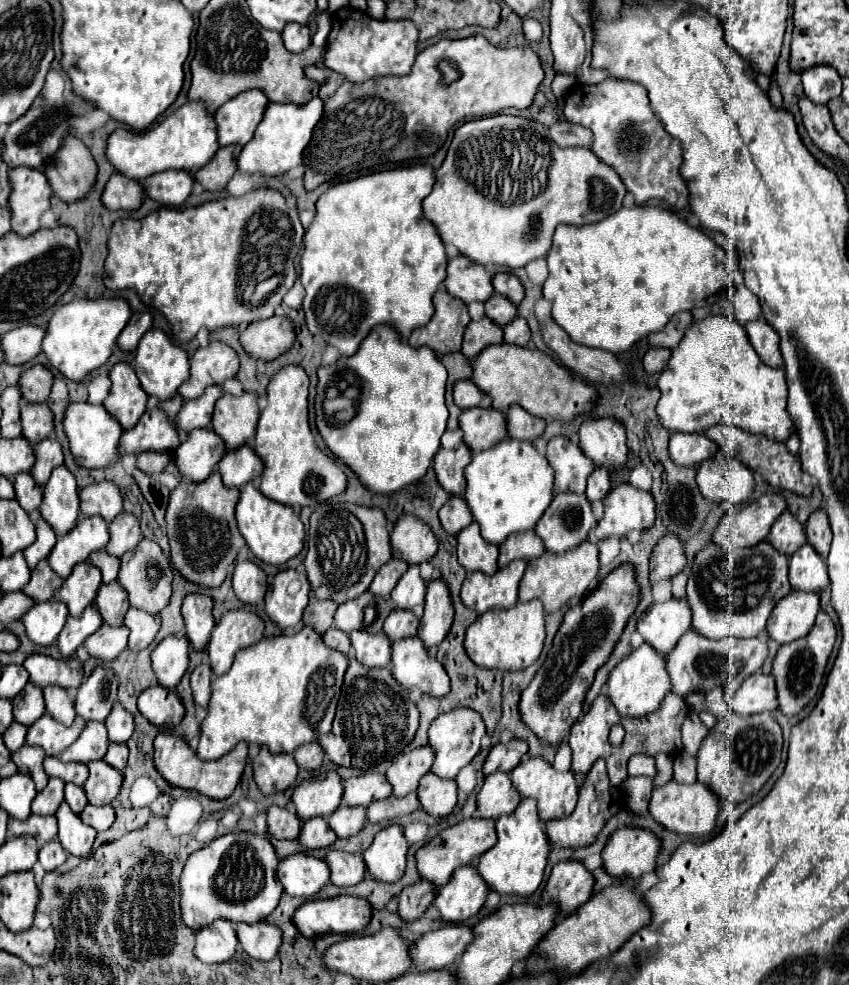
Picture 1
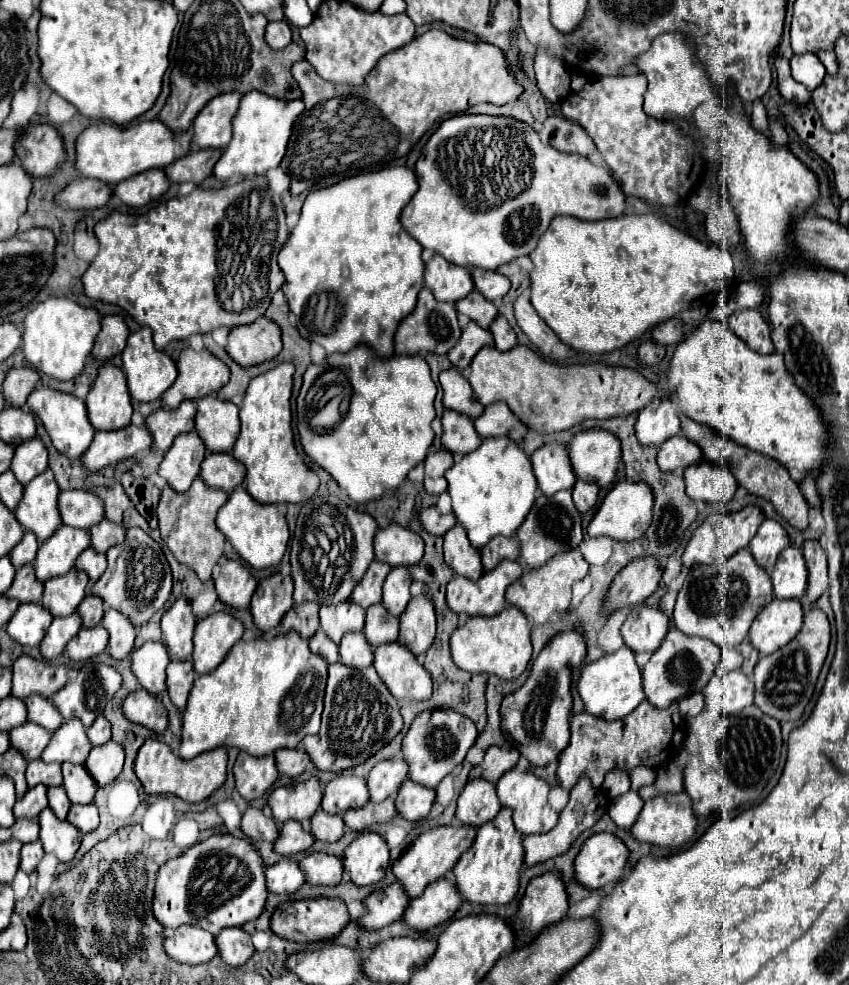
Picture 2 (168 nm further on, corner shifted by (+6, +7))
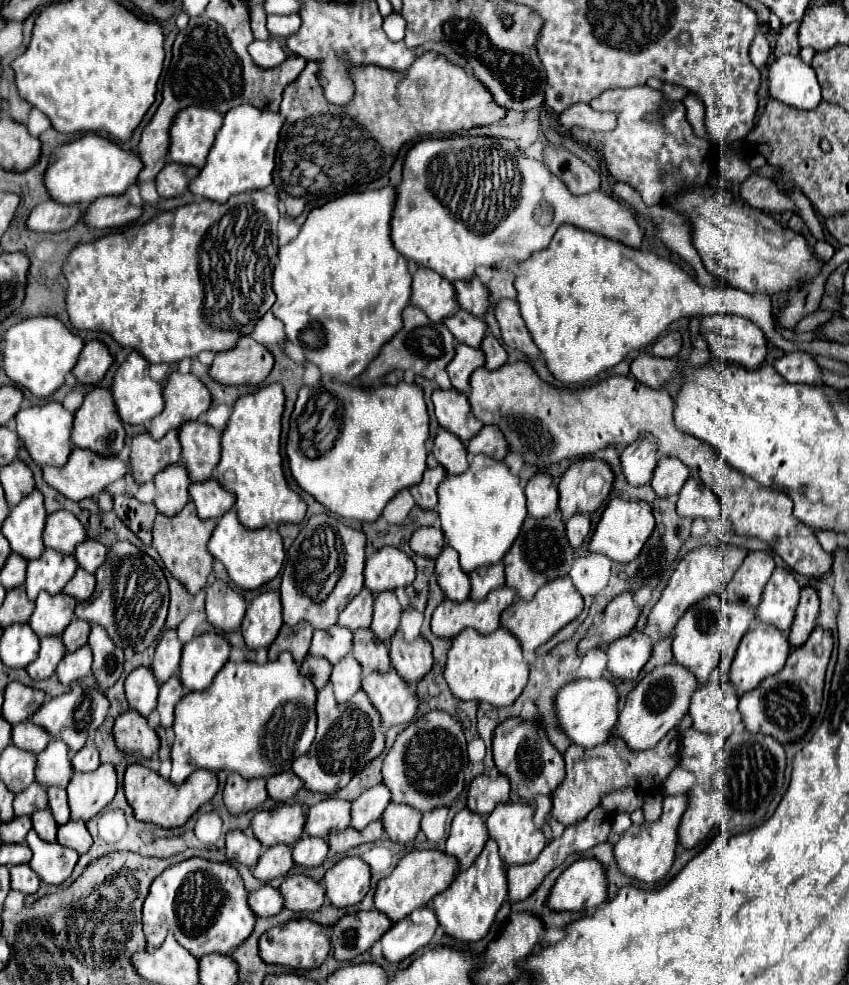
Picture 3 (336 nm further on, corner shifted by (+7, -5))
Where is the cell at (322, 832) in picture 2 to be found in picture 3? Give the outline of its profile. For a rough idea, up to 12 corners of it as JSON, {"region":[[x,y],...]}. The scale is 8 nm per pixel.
{"region":[[302,835],[294,845],[294,863],[320,865],[328,855],[328,841]]}

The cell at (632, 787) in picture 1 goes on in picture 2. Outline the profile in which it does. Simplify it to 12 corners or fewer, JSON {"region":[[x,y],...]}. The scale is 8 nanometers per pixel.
{"region":[[613,769],[605,775],[603,789],[619,797],[631,789],[629,773]]}

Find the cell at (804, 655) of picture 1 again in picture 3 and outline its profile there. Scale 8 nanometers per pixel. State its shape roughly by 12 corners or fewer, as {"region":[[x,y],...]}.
{"region":[[816,627],[784,669],[740,697],[744,725],[798,741],[820,711],[832,653]]}

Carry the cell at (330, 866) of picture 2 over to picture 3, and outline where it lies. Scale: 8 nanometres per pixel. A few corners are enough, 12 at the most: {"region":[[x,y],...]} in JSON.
{"region":[[304,873],[280,885],[284,907],[318,911],[326,901],[322,881]]}

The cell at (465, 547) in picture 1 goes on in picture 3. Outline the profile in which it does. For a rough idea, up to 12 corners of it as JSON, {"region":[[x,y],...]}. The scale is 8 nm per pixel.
{"region":[[446,545],[436,559],[438,585],[448,599],[470,597],[470,577],[456,549]]}

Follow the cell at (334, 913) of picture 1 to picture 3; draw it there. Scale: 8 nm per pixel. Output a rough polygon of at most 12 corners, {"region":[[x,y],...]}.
{"region":[[292,919],[260,937],[260,957],[314,969],[330,953],[328,927]]}

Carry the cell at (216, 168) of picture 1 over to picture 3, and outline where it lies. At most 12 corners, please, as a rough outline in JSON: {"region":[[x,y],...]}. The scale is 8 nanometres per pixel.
{"region":[[168,163],[156,175],[160,197],[178,197],[200,169]]}

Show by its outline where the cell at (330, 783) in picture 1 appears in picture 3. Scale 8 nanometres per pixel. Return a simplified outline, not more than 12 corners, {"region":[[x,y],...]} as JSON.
{"region":[[302,803],[258,811],[252,829],[264,847],[294,845],[304,833]]}

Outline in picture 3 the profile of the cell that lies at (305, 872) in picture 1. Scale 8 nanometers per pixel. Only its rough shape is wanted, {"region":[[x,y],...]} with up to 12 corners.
{"region":[[262,885],[248,895],[256,917],[272,917],[284,909],[280,889]]}

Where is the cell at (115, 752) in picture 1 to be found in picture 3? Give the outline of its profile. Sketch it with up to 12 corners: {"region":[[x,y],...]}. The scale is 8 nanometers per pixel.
{"region":[[112,763],[74,773],[72,819],[88,821],[116,795]]}

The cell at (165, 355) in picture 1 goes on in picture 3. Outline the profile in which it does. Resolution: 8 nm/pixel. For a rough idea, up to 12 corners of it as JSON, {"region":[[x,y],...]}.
{"region":[[132,351],[114,375],[124,423],[146,425],[164,409],[164,387]]}

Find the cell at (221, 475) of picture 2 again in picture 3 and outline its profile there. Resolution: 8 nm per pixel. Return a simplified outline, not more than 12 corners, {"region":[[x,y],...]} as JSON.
{"region":[[216,479],[192,483],[200,519],[218,519],[236,503]]}

